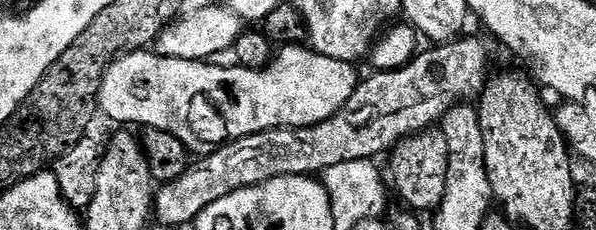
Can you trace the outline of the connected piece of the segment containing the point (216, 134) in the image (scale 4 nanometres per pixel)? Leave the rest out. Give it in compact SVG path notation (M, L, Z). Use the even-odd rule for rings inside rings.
M306 45L283 46L278 52L267 67L257 71L240 66L216 68L205 61L163 59L150 49L130 51L127 55L118 56L102 74L98 105L101 114L106 114L112 122L118 123L114 125L135 123L142 129L166 131L182 142L188 152L202 157L211 149L249 135L277 127L311 127L320 121L328 121L328 117L338 113L348 103L358 87L359 68L353 63L324 57Z

